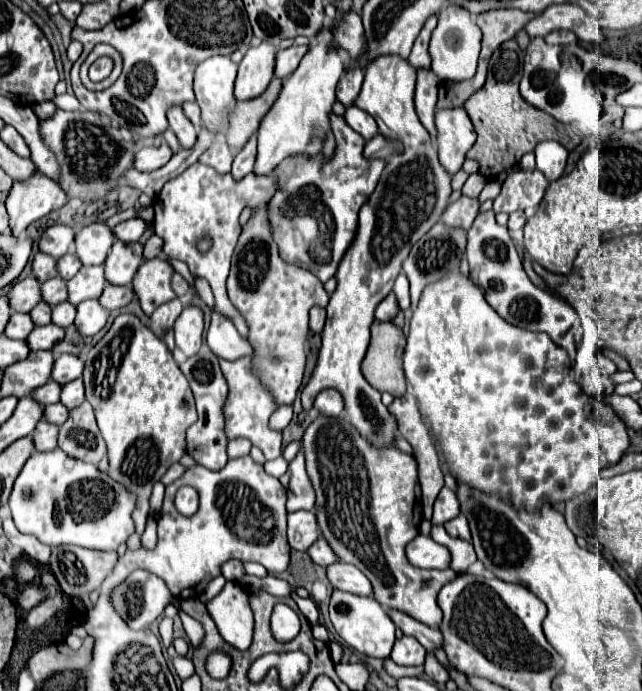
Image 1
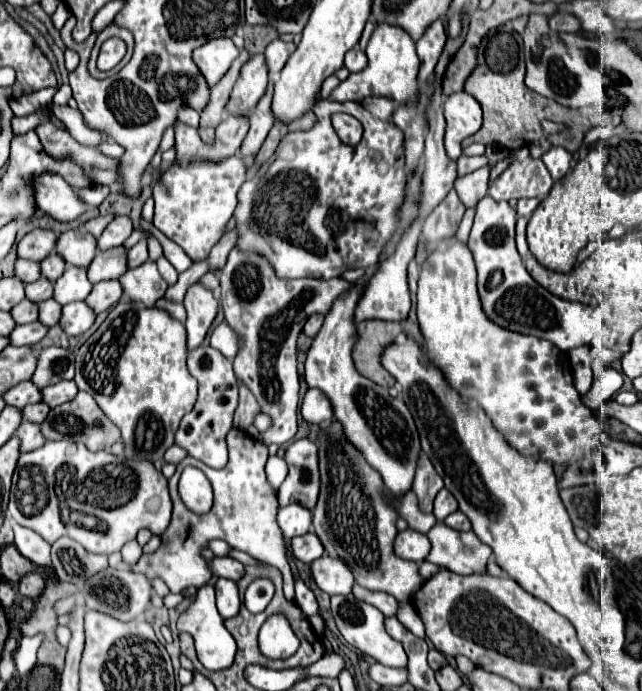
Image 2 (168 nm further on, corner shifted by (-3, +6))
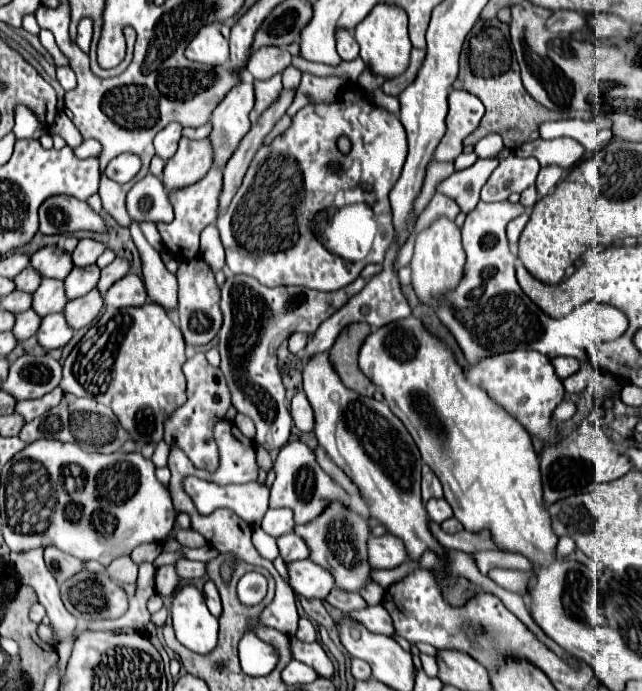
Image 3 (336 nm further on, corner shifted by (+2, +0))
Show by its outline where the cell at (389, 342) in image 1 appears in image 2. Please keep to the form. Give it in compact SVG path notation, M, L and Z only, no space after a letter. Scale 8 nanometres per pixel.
M364 320L356 328L358 328L358 340L352 348L356 370L384 388L394 386L396 384L394 378L386 374L386 370L382 370L380 354L394 338L398 338L398 334L402 334L402 326L398 322Z

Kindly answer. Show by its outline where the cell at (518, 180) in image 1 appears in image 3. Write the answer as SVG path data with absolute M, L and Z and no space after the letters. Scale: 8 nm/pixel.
M509 154L499 160L499 166L489 176L487 184L481 190L483 202L501 202L511 194L521 194L529 186L535 186L541 166L535 158L519 158Z

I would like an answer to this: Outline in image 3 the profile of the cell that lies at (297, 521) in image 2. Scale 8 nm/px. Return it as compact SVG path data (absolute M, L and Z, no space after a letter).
M281 508L281 510L267 510L261 528L273 536L279 538L283 534L291 534L295 530L295 520L293 520L293 512L289 512L289 508Z

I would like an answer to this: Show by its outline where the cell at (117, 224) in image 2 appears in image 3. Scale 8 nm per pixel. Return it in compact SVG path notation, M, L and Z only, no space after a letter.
M85 238L79 242L79 246L75 248L75 252L71 254L73 256L73 264L75 266L87 266L87 264L95 264L95 260L107 250L107 246L99 240L91 240L91 238Z

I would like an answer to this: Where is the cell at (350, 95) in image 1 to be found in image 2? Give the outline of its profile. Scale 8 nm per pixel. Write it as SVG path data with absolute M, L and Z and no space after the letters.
M358 46L352 48L350 52L346 52L344 66L346 66L350 72L360 72L360 70L366 66L366 54L364 54Z

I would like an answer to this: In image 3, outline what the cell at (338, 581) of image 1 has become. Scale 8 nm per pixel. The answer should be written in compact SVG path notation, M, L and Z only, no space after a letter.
M311 560L291 562L287 570L291 578L291 588L305 598L325 600L325 596L335 588L333 574L327 568L313 564Z

